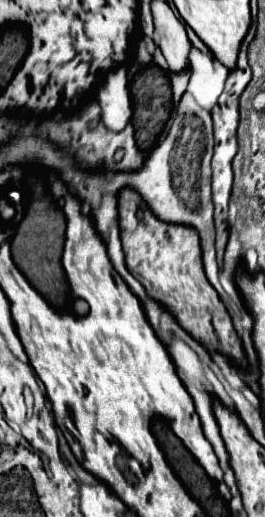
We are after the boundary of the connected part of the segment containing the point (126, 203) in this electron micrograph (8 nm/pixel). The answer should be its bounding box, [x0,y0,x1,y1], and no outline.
[118,187,244,361]

